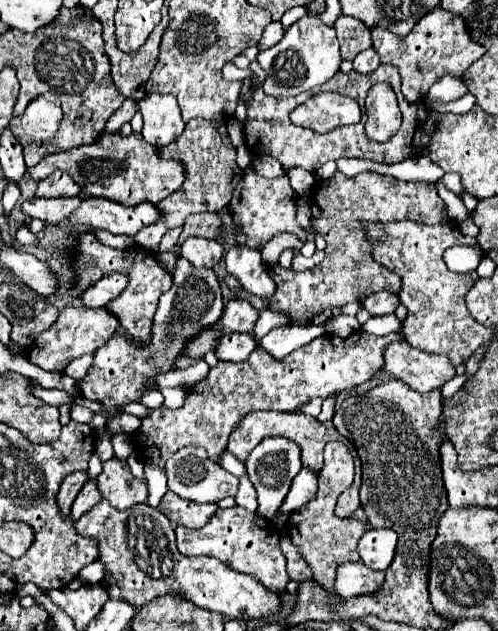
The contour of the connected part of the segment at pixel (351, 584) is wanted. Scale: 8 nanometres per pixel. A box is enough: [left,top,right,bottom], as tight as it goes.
[335,562,385,598]

